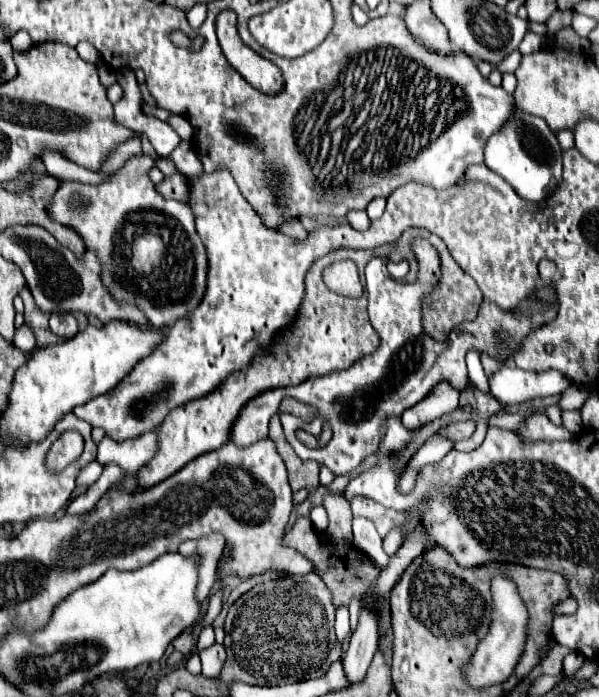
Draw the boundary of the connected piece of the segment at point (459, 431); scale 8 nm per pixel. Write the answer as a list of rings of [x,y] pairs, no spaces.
[[[456,422],[456,424],[442,426],[438,430],[440,436],[444,436],[444,438],[456,438],[456,440],[464,440],[464,438],[472,436],[472,432],[474,432],[474,422]]]

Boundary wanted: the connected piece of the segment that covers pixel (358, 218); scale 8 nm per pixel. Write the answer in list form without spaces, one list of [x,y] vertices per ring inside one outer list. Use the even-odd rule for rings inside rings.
[[[350,210],[348,216],[346,216],[346,220],[348,220],[356,230],[364,230],[364,228],[368,228],[368,224],[370,224],[370,218],[368,218],[366,210]]]

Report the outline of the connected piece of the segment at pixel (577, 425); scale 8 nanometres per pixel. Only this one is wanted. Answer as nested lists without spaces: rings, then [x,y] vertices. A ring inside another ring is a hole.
[[[564,410],[564,412],[562,412],[562,426],[564,426],[570,434],[578,434],[578,432],[582,432],[580,410]]]

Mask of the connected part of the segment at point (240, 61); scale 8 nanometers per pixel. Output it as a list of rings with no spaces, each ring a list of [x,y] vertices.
[[[224,10],[216,18],[216,34],[218,42],[224,50],[228,62],[258,90],[266,94],[278,94],[282,90],[282,74],[280,70],[266,58],[252,52],[242,44],[236,32],[236,14],[232,10]]]

